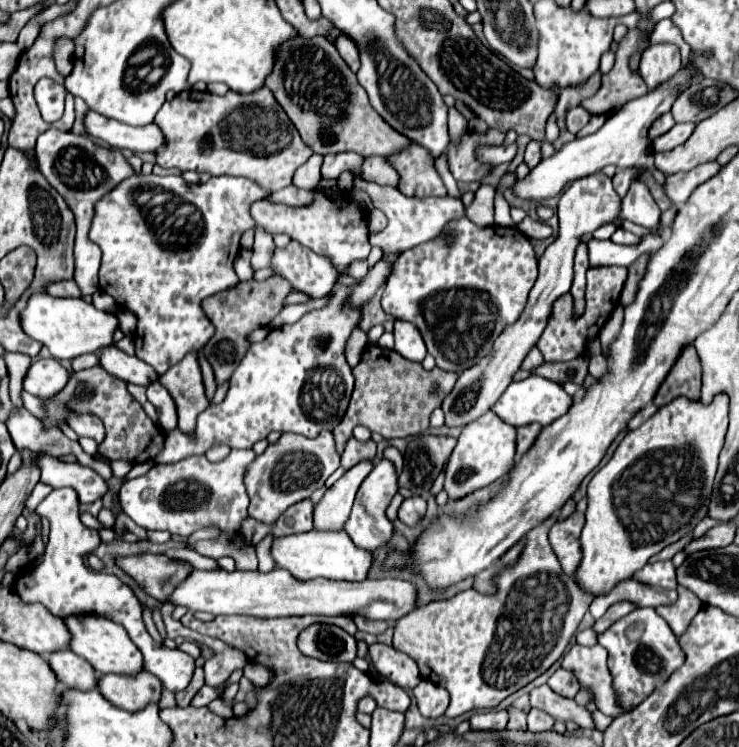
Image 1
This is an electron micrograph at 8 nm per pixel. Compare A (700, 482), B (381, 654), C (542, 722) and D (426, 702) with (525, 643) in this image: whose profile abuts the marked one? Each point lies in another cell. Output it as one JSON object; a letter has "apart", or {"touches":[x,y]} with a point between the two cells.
{"A":{"touches":[583,586]},"B":{"touches":[410,658]},"C":"apart","D":{"touches":[444,688]}}

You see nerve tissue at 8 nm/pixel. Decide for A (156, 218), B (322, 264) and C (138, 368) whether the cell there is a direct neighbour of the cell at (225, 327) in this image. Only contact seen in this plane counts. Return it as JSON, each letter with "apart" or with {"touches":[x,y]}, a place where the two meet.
{"A":{"touches":[208,317]},"B":{"touches":[284,280]},"C":"apart"}

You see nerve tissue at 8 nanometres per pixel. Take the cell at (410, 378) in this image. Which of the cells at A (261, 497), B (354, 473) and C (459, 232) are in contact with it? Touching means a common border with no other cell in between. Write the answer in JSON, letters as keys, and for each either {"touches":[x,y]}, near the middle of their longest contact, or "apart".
{"A":{"touches":[335,443]},"B":"apart","C":{"touches":[445,370]}}

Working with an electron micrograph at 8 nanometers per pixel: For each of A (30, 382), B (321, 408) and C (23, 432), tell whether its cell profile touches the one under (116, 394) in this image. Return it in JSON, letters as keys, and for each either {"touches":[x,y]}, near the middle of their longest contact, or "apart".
{"A":{"touches":[60,389]},"B":{"touches":[161,448]},"C":{"touches":[49,428]}}

